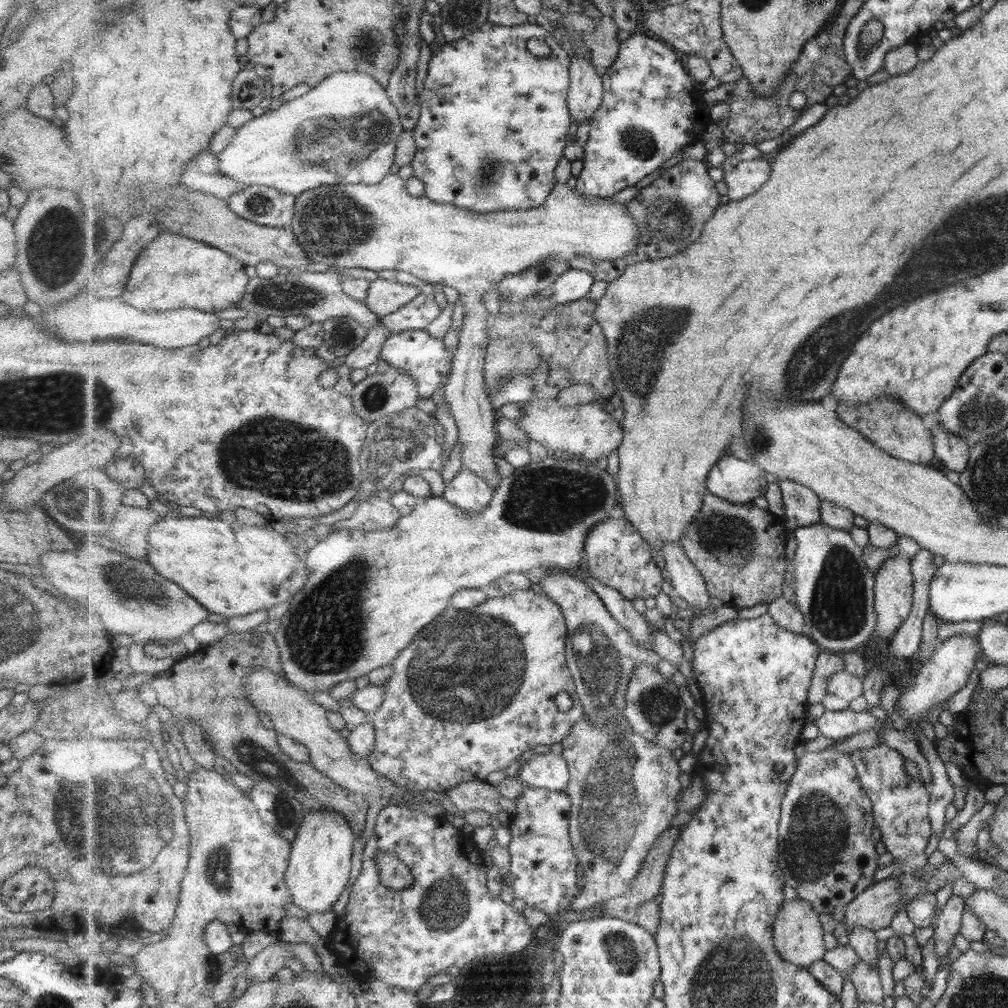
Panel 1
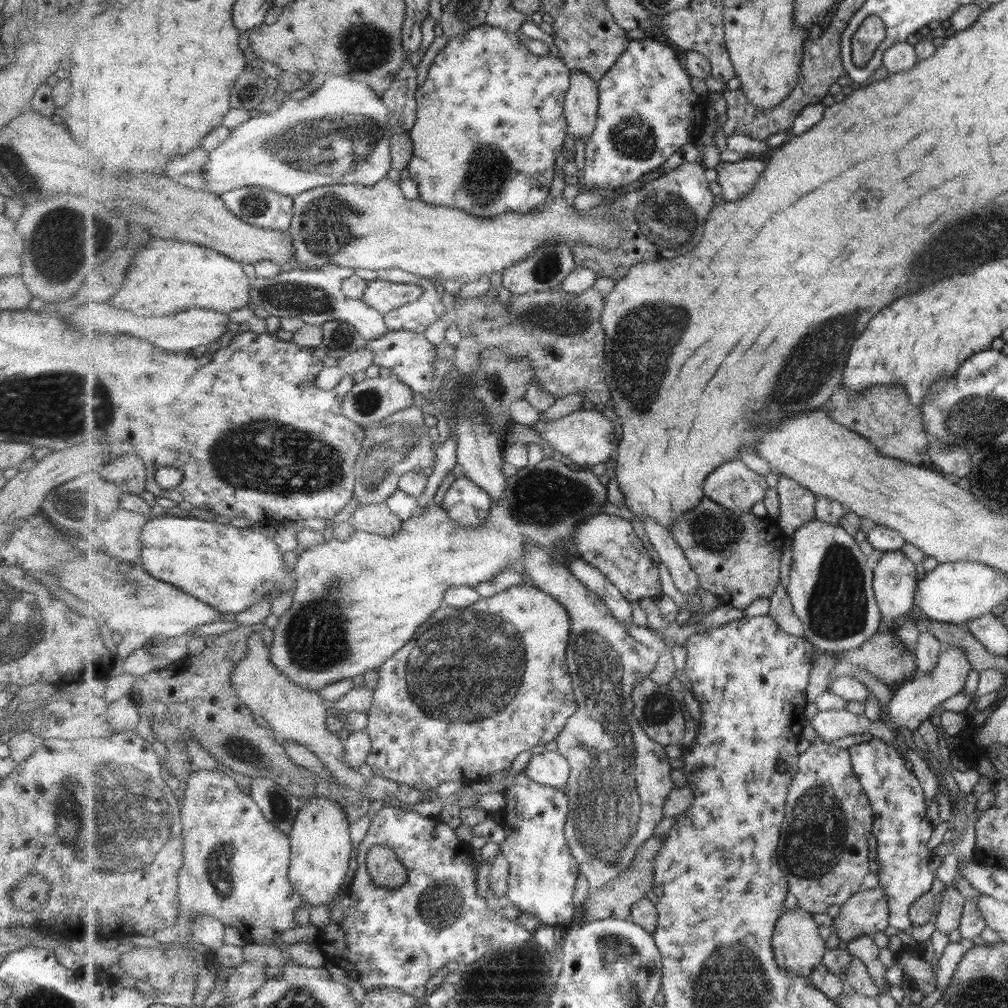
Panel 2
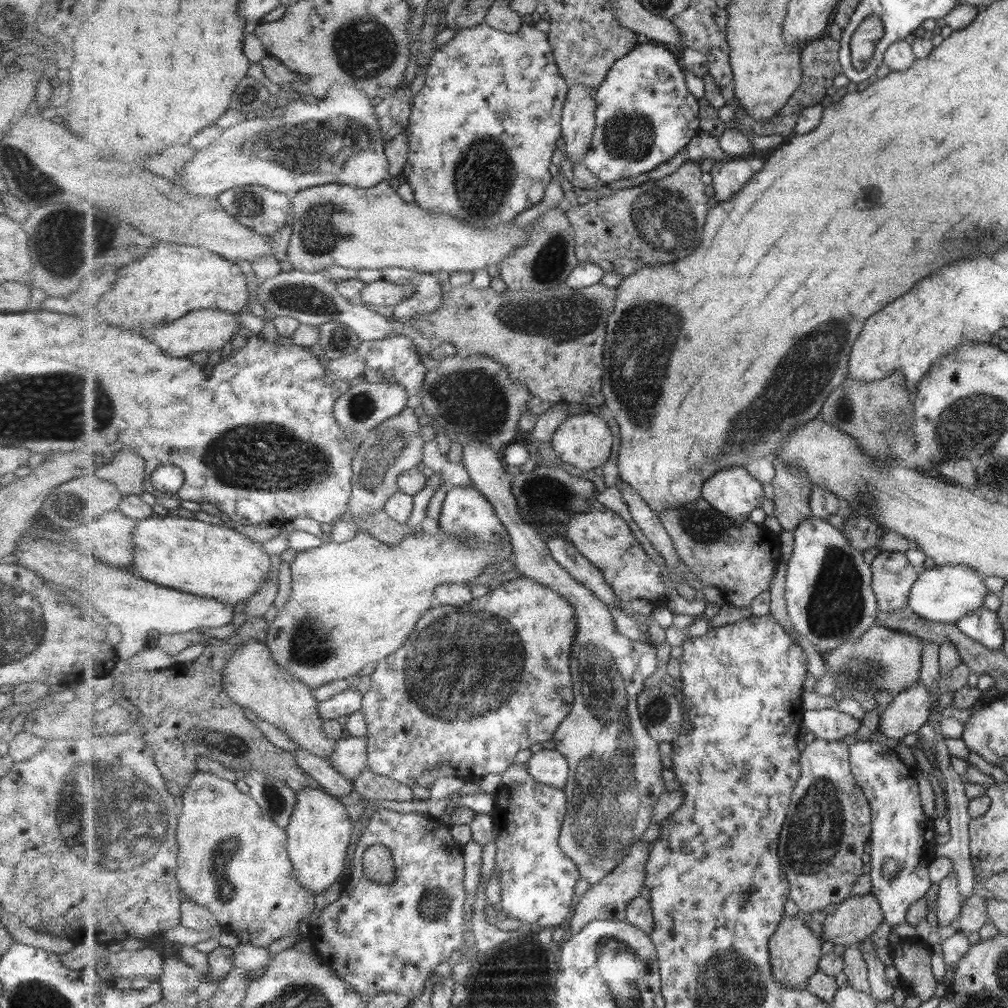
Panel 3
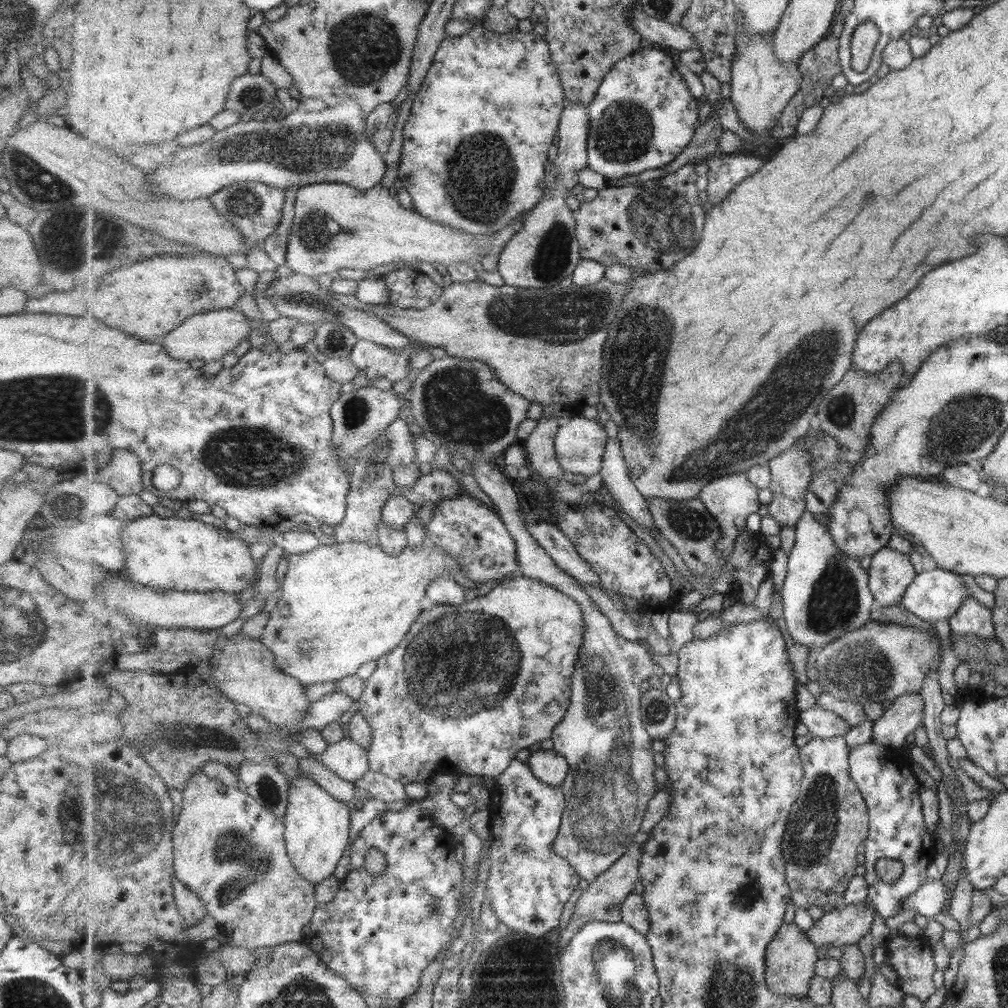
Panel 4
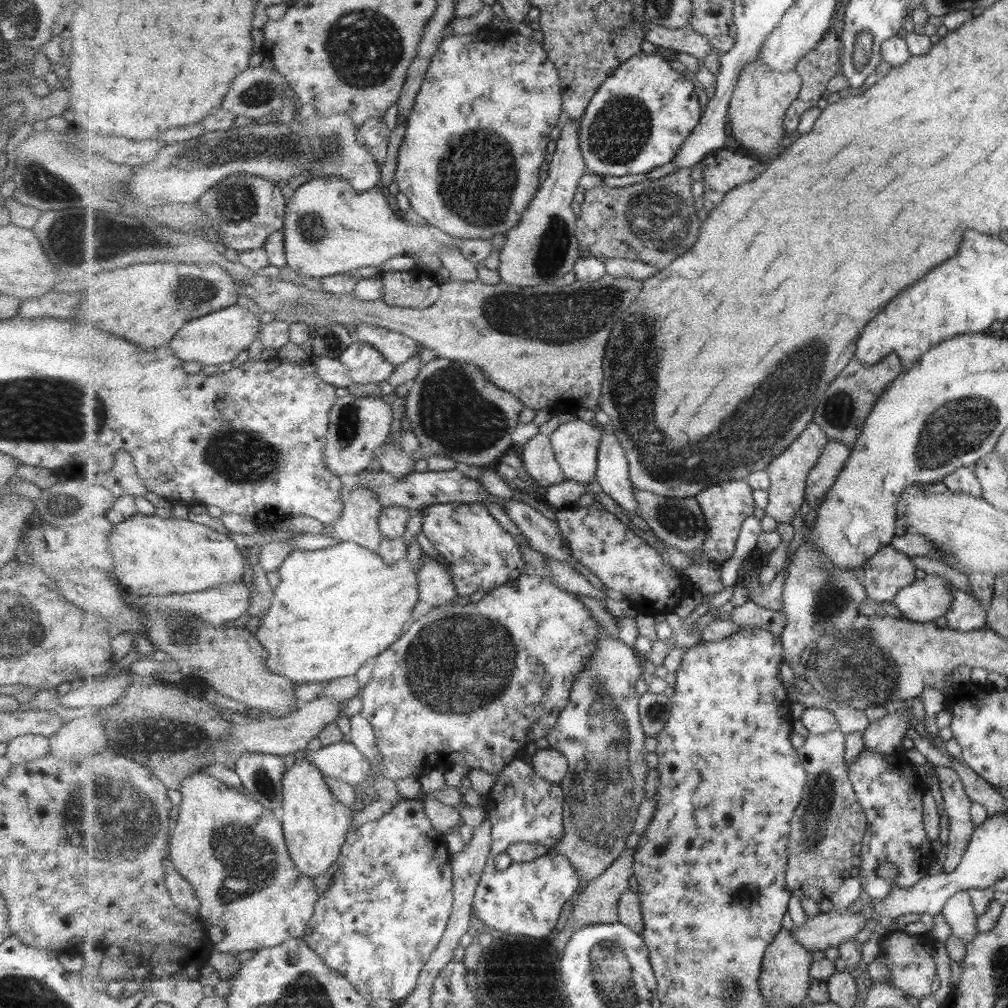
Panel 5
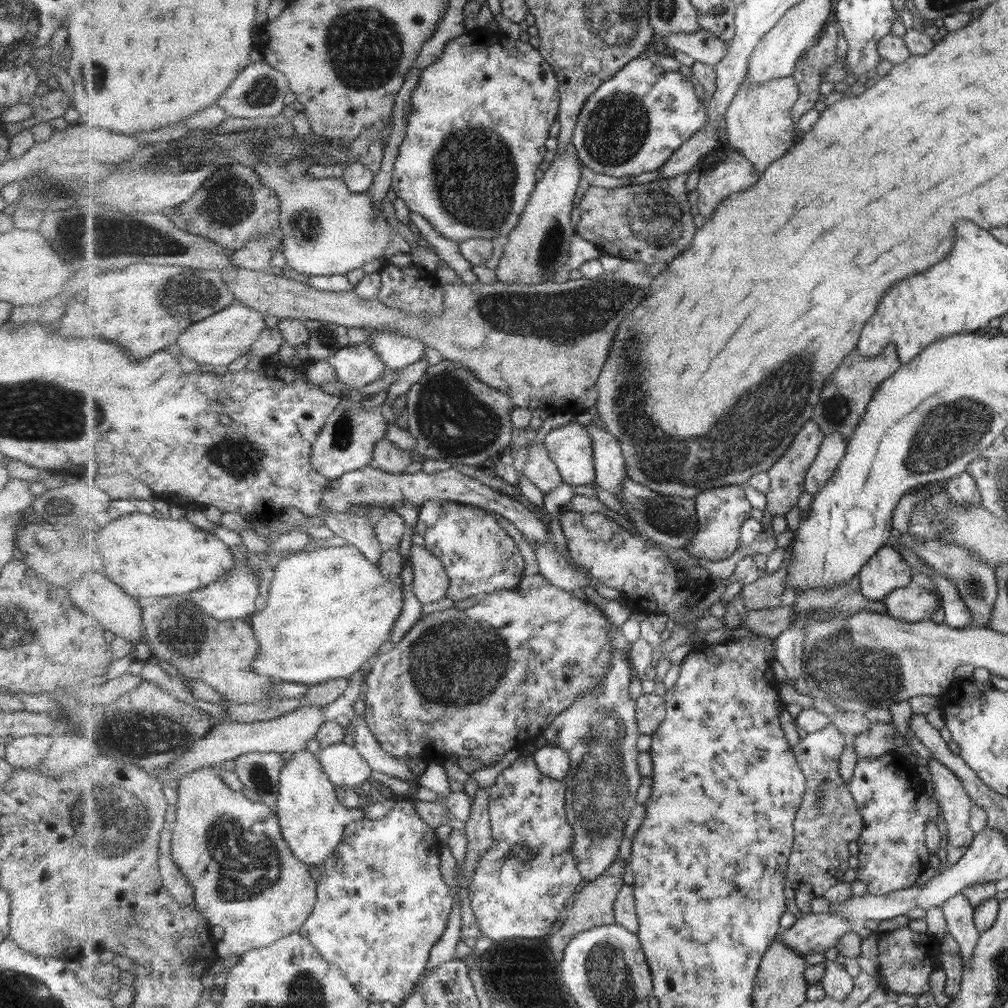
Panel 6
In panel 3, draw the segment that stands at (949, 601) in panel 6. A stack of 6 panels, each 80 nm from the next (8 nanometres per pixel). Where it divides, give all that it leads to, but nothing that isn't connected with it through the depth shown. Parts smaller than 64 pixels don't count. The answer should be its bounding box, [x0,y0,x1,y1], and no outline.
[954,607,1003,649]

